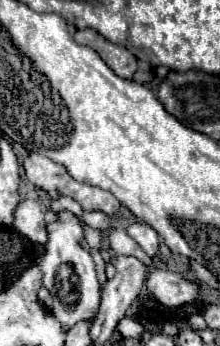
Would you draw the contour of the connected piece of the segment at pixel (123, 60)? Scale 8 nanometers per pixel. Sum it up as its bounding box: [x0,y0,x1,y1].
[74,29,136,79]

